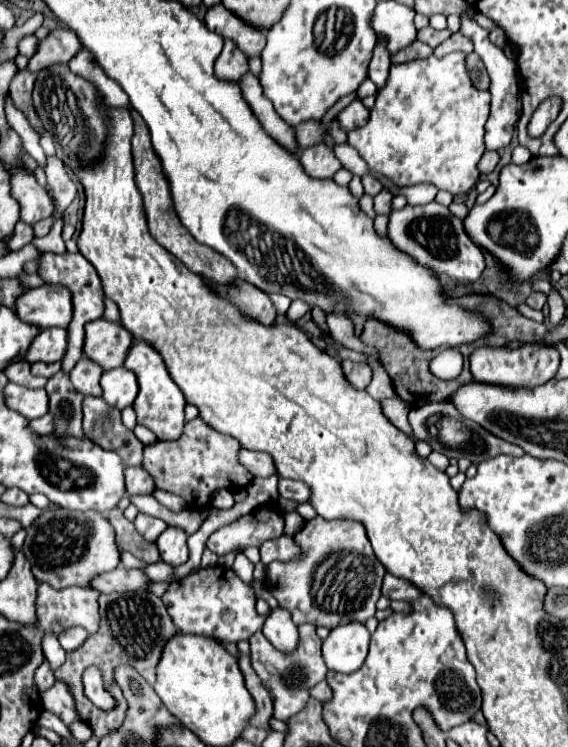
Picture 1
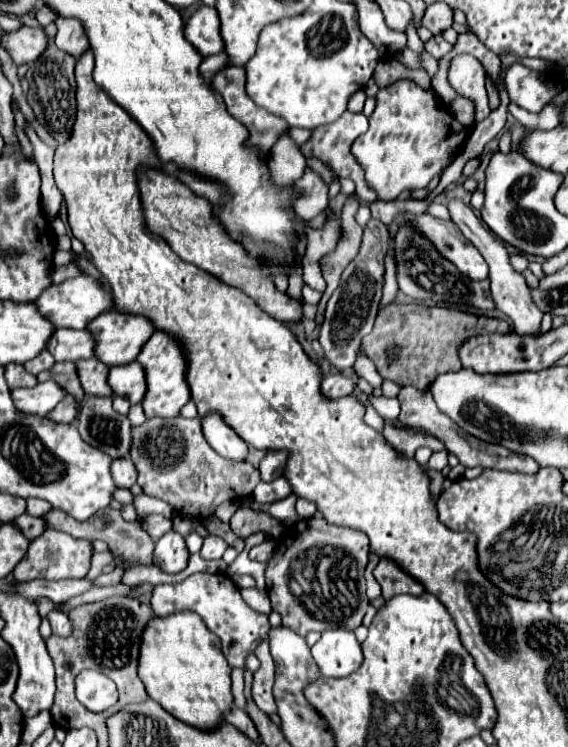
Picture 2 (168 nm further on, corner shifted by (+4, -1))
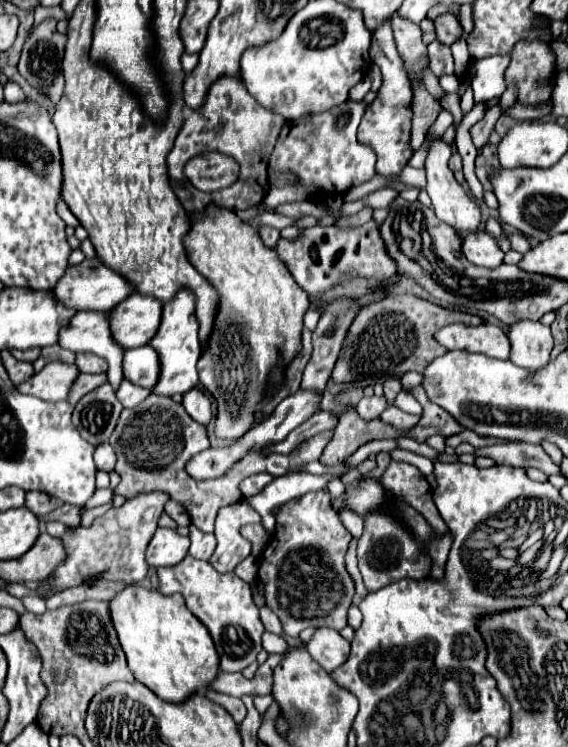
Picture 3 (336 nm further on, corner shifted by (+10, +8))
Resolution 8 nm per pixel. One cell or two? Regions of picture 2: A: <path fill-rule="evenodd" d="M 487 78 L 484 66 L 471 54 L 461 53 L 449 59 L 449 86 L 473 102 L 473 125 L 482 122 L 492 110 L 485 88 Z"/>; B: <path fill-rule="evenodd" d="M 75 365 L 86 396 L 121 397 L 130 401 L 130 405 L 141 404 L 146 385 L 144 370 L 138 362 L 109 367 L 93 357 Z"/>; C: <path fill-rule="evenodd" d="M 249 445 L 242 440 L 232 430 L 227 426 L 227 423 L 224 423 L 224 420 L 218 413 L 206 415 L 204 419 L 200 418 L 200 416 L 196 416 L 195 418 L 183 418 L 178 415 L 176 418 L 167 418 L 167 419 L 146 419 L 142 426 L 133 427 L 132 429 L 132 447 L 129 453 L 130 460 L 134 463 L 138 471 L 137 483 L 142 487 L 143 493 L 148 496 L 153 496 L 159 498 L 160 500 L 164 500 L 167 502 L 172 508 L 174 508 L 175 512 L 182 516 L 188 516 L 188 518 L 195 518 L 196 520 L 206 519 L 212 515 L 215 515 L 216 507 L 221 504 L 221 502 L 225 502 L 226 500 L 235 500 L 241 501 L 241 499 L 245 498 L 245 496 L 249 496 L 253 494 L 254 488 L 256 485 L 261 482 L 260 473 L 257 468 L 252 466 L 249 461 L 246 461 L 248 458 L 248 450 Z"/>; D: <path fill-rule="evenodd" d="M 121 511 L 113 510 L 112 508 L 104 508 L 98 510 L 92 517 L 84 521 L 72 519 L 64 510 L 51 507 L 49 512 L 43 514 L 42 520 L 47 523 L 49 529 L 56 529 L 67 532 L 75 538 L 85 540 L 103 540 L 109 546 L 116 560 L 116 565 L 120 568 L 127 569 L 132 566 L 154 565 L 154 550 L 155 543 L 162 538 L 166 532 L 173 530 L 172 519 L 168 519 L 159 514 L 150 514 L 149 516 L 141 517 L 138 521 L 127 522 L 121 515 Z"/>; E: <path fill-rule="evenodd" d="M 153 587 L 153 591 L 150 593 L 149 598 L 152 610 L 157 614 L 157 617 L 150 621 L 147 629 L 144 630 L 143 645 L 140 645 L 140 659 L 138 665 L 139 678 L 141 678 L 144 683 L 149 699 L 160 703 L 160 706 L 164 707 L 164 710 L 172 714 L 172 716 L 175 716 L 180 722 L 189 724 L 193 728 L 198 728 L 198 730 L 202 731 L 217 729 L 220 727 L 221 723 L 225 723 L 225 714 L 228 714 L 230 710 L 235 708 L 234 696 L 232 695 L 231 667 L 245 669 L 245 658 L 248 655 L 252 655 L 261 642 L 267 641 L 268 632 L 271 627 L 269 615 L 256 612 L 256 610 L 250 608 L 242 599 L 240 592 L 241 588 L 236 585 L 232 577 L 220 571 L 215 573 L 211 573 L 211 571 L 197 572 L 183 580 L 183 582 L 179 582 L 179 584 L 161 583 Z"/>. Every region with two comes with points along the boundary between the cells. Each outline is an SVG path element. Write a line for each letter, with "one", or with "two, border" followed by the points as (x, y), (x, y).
A: one
B: two, border (109, 367), (106, 380), (113, 396)
C: two, border (203, 419), (201, 421), (201, 430), (205, 439), (223, 457), (236, 461), (245, 461)
D: two, border (139, 520), (139, 526), (155, 542)
E: two, border (157, 617), (183, 610), (194, 612), (219, 639), (221, 652), (230, 667)

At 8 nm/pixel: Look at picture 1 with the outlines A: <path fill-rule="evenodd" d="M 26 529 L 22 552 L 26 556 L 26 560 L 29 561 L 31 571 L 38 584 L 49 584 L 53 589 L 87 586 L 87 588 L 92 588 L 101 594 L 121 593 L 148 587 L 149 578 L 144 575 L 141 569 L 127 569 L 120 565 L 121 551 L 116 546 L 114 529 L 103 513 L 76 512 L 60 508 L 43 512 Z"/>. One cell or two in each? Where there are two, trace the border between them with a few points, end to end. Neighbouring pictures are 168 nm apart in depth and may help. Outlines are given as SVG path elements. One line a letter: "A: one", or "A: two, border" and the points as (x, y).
A: two, border (119, 566), (94, 575), (87, 582), (87, 585)

